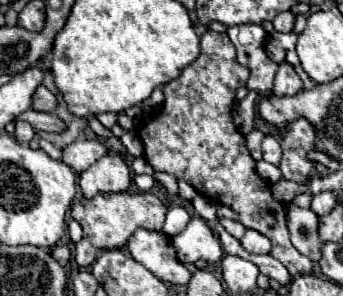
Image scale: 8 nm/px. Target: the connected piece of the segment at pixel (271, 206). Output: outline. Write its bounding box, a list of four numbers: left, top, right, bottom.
[139,30,313,278]

